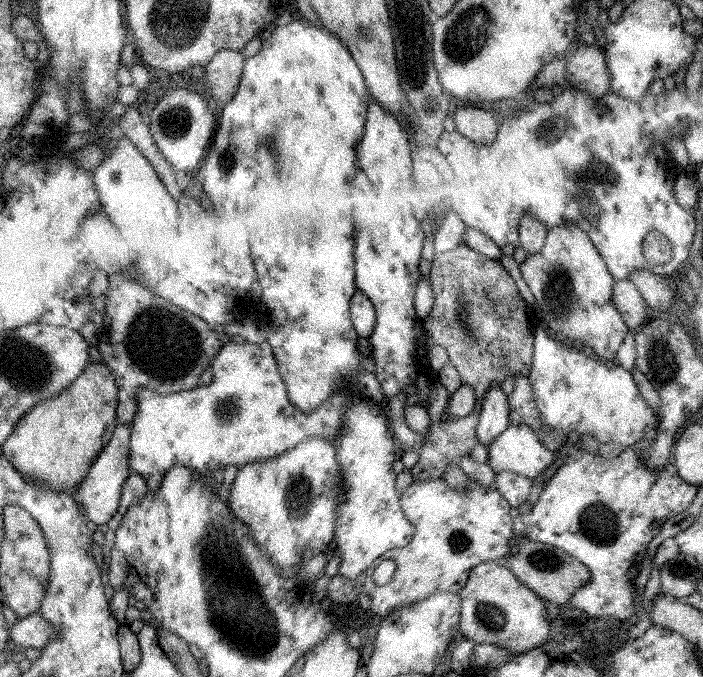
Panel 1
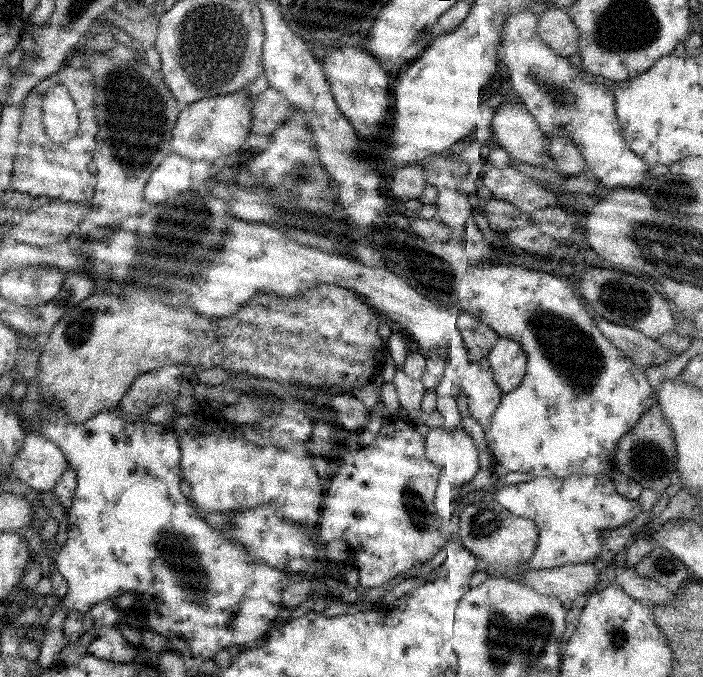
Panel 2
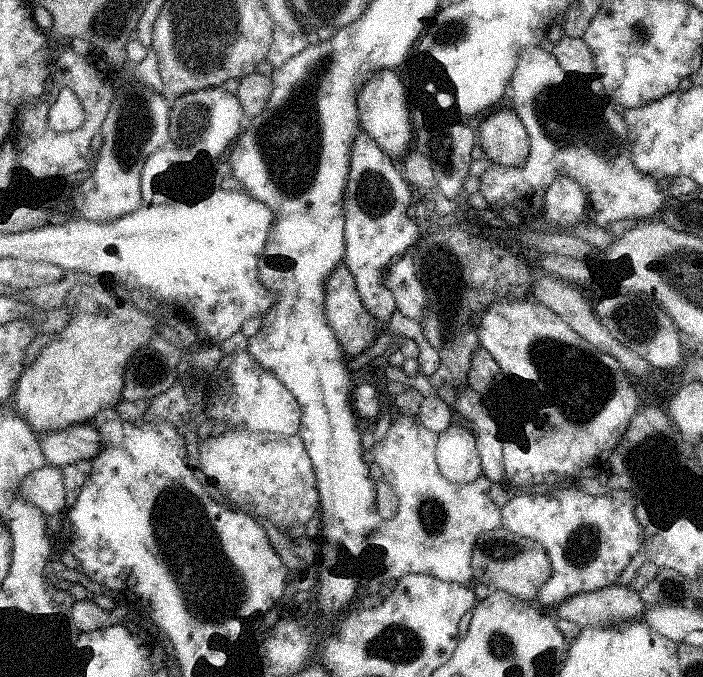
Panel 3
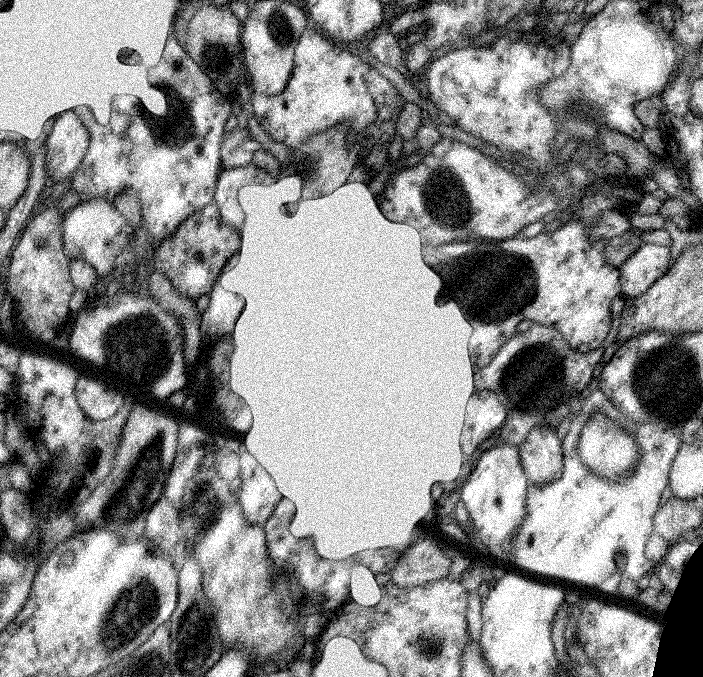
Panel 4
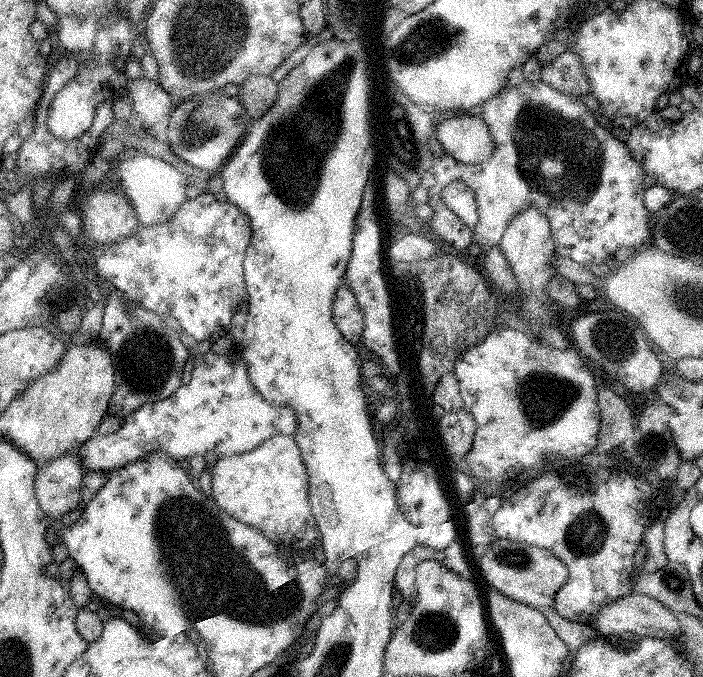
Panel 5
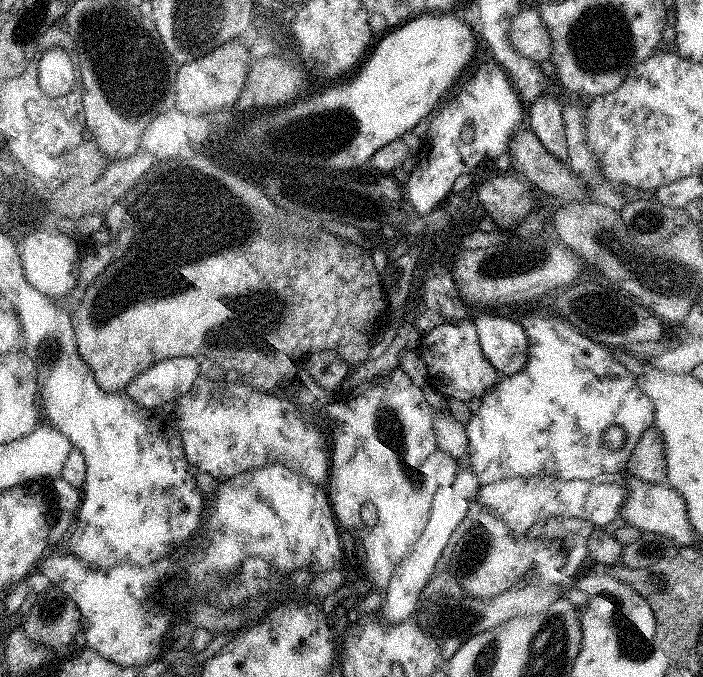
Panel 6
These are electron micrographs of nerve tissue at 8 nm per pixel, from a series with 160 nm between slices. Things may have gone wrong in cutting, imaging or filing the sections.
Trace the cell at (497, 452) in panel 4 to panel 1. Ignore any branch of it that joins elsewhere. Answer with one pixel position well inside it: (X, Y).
(131, 192)

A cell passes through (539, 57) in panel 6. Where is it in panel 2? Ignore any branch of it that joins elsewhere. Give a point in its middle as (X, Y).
(559, 31)

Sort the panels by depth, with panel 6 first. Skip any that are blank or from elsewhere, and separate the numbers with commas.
6, 2, 3, 5, 1, 4

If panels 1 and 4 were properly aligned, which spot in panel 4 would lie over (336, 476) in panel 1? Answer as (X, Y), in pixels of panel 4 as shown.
(410, 215)

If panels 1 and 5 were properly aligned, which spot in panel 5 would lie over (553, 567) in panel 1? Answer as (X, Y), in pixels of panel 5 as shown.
(545, 578)

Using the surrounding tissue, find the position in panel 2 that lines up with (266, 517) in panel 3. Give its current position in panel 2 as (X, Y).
(265, 535)

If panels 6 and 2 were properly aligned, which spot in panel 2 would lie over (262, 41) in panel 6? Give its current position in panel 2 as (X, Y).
(281, 66)

